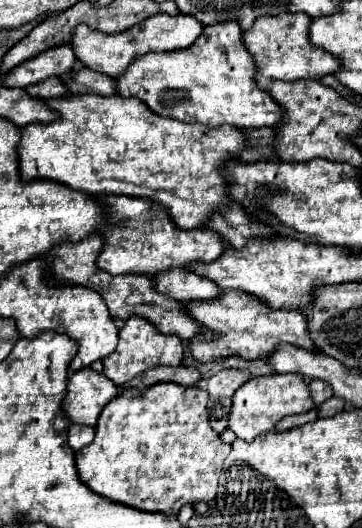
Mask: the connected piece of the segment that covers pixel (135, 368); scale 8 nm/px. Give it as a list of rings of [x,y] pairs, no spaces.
[[[132,317],[120,331],[120,341],[116,351],[108,355],[108,359],[104,359],[104,375],[116,385],[122,385],[152,367],[158,365],[176,367],[180,363],[182,363],[182,341],[176,335],[160,335],[160,331],[146,319]]]

